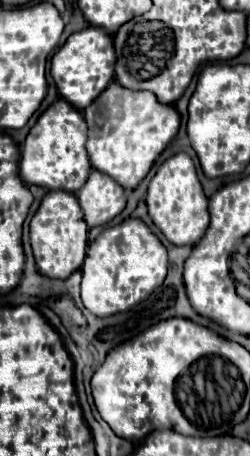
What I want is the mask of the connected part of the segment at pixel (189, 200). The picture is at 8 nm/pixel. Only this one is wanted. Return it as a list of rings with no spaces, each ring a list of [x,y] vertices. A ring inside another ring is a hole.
[[[180,152],[170,156],[154,174],[150,186],[148,186],[148,196],[146,196],[146,204],[148,204],[148,214],[152,218],[152,222],[160,228],[160,232],[168,238],[168,242],[176,244],[176,246],[184,246],[184,244],[196,244],[208,224],[210,224],[210,214],[208,214],[208,200],[202,192],[200,180],[196,176],[196,168],[194,162],[188,154]]]

